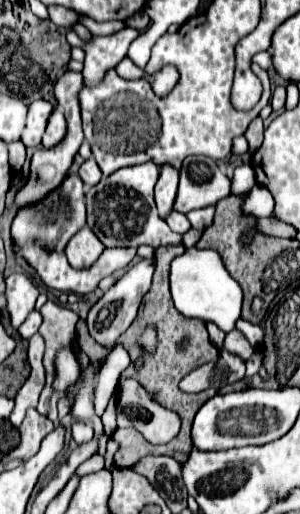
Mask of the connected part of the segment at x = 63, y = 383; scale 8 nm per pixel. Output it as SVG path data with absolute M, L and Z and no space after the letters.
M61 346L61 350L57 350L57 354L55 354L53 390L63 392L65 388L69 388L77 380L79 372L81 372L81 368L77 362L77 352L73 352L71 346Z

